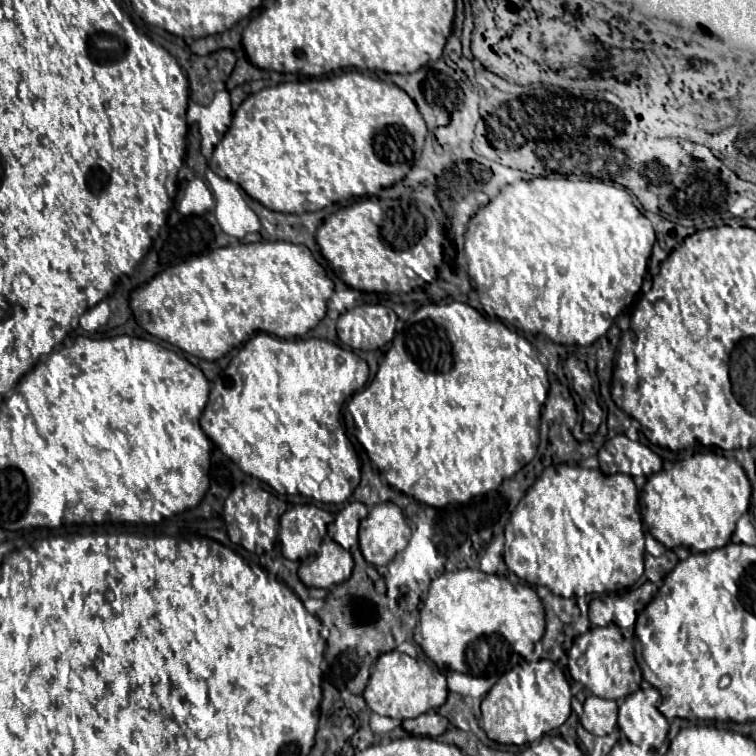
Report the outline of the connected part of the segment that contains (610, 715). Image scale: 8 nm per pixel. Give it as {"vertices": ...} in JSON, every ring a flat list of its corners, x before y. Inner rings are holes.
{"vertices":[[589,695,583,703,581,725,593,735,609,735,617,727,617,716,616,701]]}

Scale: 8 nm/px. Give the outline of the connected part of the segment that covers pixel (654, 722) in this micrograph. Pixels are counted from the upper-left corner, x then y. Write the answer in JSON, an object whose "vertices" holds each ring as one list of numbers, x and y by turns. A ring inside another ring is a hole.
{"vertices":[[643,687,627,695,619,705,619,729,631,743,657,749,665,741,669,723,657,709,659,697,655,687]]}

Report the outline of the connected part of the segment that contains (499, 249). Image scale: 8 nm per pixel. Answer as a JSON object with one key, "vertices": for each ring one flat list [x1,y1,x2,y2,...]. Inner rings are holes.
{"vertices":[[535,177,529,181,519,181,513,185,507,185,499,191,497,197,493,197,485,207,479,209,479,213,469,221,467,233,465,233,465,257,467,257,467,271,469,277,475,281,479,301,485,311,491,311,501,321,523,329,527,333,543,333,553,343,561,345,591,345,599,337,607,333,607,329,613,325,613,319,633,303,635,295,641,292,643,281,647,275,647,264,651,255,651,247,655,243,655,231,651,227,651,221,633,205,631,195,625,189,617,189,611,185,605,185,603,181,591,179,591,181,569,181,565,177]]}

